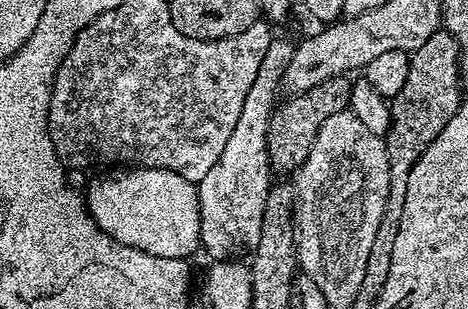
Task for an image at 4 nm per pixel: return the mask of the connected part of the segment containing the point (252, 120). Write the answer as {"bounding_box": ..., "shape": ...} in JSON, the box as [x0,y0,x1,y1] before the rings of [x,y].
{"bounding_box":[197,37,295,259],"shape":[[[272,37],[225,149],[217,164],[213,164],[197,184],[201,216],[199,241],[202,249],[207,249],[208,259],[242,259],[250,255],[257,248],[257,240],[261,240],[261,216],[265,216],[265,200],[273,185],[273,171],[267,160],[267,129],[277,104],[275,96],[280,93],[282,76],[295,48],[294,41]]]}

